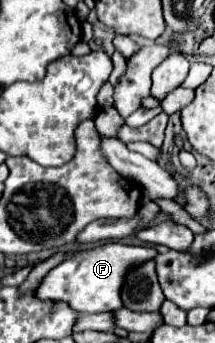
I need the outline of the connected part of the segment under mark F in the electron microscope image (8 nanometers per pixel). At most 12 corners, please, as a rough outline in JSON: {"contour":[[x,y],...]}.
{"contour":[[108,243],[64,259],[36,289],[78,313],[116,311],[152,247]]}

